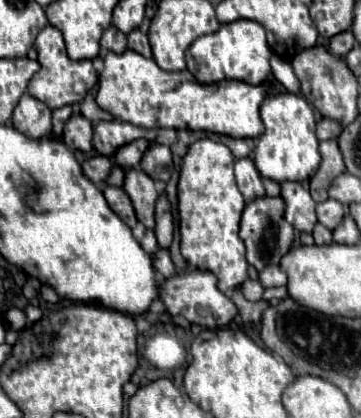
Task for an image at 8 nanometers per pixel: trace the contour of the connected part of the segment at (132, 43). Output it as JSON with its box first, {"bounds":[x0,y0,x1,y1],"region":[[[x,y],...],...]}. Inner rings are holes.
{"bounds":[127,29,151,57],"region":[[[133,29],[129,35],[127,35],[127,47],[141,53],[143,57],[151,57],[151,45],[149,45],[149,39],[145,33],[141,33],[139,29]]]}

